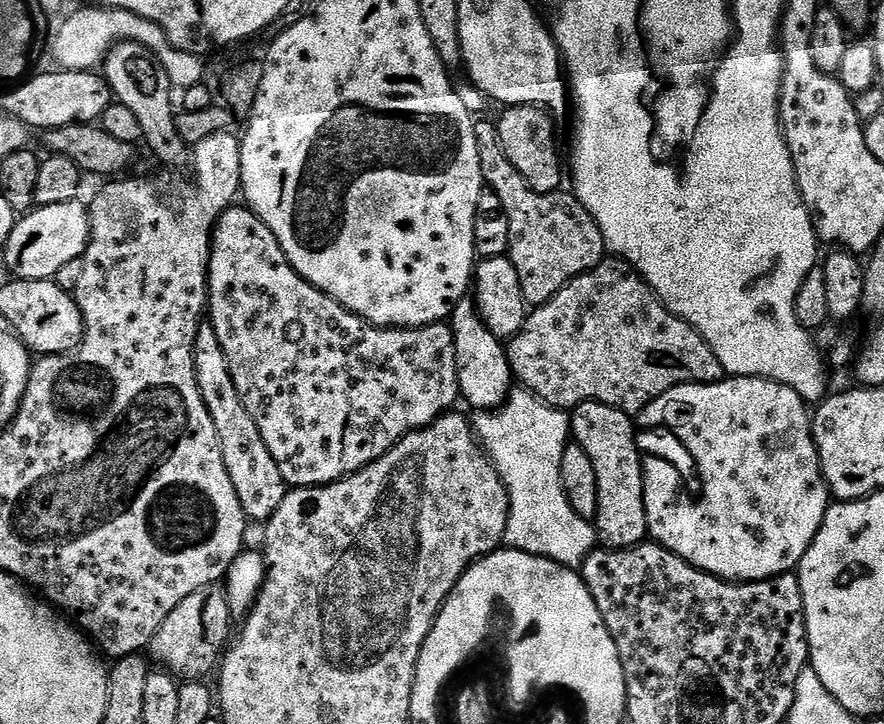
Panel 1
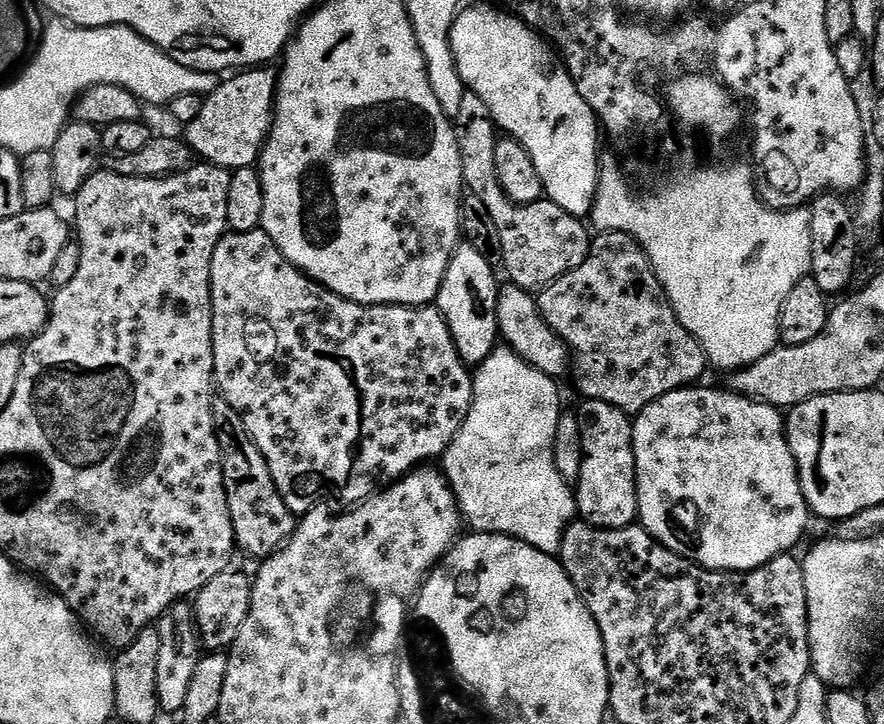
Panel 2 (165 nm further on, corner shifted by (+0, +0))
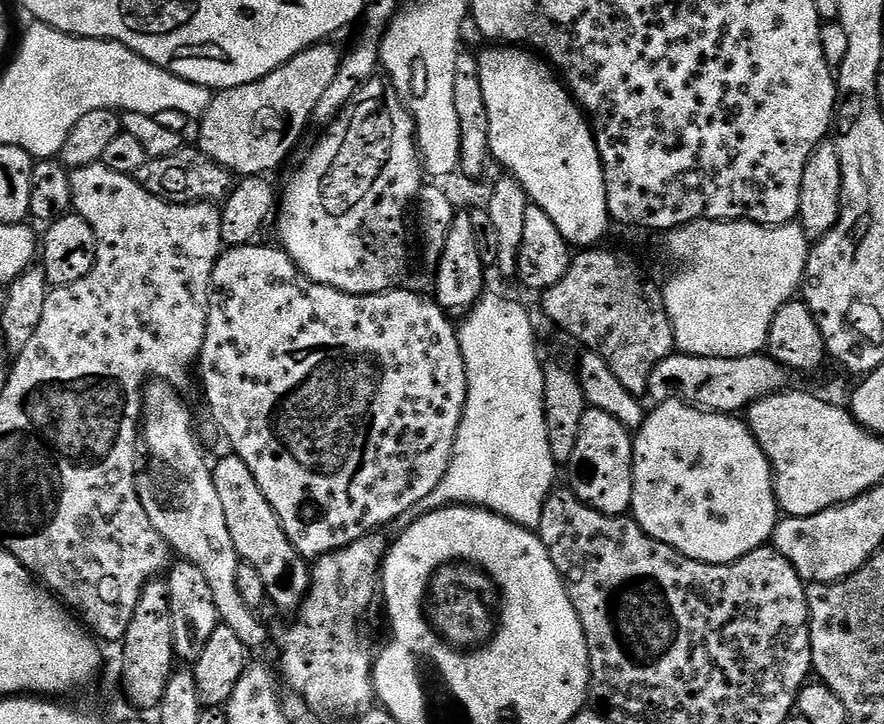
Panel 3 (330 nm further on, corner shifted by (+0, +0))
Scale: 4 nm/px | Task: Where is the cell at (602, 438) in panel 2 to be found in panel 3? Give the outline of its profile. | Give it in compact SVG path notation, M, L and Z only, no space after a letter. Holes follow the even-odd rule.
M589 408L582 414L582 426L574 446L572 459L567 461L568 480L573 494L586 506L598 510L607 516L623 516L632 507L632 441L633 433L618 422L618 418L610 418L603 410Z

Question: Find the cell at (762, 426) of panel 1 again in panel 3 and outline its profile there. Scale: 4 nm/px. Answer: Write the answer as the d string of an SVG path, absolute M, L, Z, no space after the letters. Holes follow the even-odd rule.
M661 400L656 409L645 415L642 426L635 429L632 441L632 507L631 515L658 542L678 549L686 558L694 558L707 564L732 564L746 554L765 547L775 537L778 523L778 505L776 503L776 482L772 463L766 458L762 446L754 438L751 428L743 419L726 412L708 412L705 408L695 408L681 400Z

